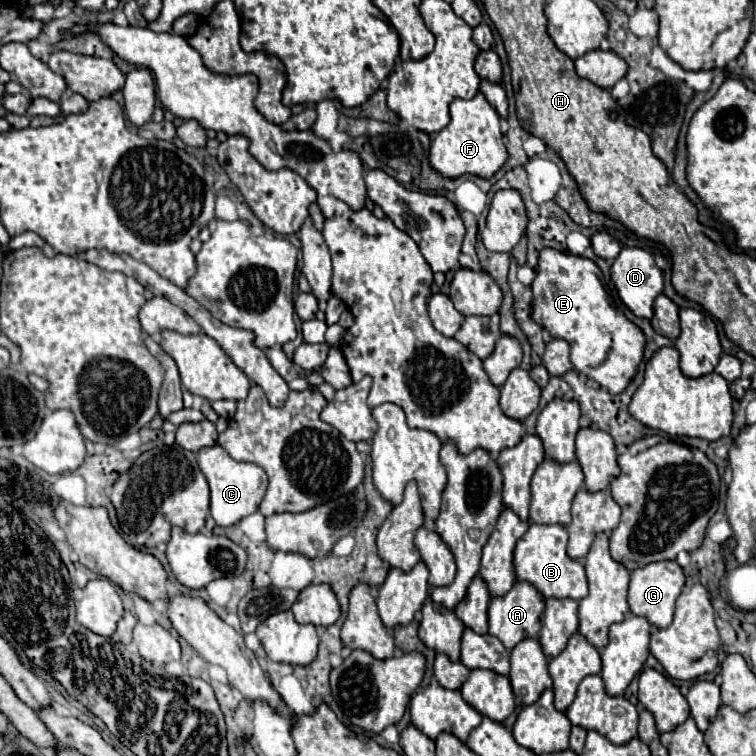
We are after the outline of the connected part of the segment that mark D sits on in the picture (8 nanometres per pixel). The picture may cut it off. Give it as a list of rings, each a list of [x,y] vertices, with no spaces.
[[[623,248],[611,264],[611,280],[621,302],[639,318],[653,318],[653,302],[663,292],[663,276],[653,254],[641,248]]]

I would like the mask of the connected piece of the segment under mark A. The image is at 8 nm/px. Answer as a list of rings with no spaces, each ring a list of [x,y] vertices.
[[[515,582],[513,588],[503,598],[493,598],[489,604],[489,634],[497,636],[507,650],[513,650],[525,638],[537,638],[543,624],[545,600],[537,596],[537,590],[531,584]]]

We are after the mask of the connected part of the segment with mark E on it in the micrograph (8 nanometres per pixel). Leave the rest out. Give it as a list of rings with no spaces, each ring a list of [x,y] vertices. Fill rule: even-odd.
[[[543,248],[531,284],[531,318],[541,324],[551,338],[569,342],[571,362],[579,374],[597,380],[609,394],[619,394],[627,388],[643,360],[645,336],[623,312],[611,306],[599,276],[601,270],[593,260]],[[605,358],[609,358],[609,364],[601,364]]]

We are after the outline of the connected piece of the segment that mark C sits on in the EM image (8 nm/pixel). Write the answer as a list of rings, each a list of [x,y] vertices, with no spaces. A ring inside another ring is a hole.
[[[219,444],[201,448],[197,452],[197,462],[211,488],[211,516],[217,526],[233,526],[245,516],[259,510],[259,504],[267,490],[267,474],[261,466],[233,460]]]

